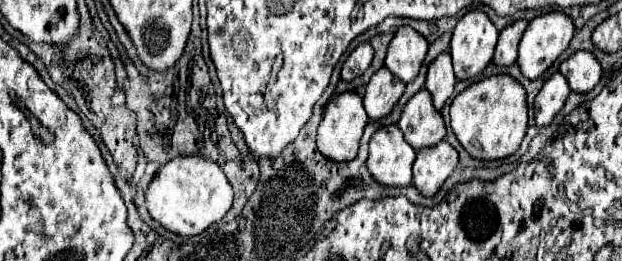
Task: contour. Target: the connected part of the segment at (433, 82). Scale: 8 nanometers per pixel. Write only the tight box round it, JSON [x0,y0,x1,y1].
[426,54,456,110]

